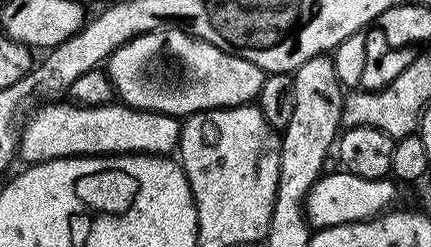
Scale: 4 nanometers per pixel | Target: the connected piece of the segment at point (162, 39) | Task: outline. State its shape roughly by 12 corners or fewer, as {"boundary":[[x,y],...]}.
{"boundary":[[176,27],[110,54],[114,94],[178,119],[256,102],[255,63]]}

